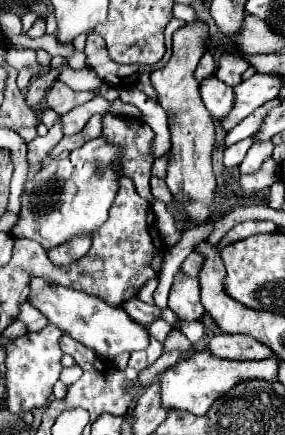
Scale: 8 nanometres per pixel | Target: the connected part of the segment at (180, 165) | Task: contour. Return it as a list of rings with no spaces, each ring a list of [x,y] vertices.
[[[200,20],[186,24],[182,30],[174,34],[172,58],[160,70],[150,74],[152,86],[158,92],[160,106],[172,116],[170,132],[172,132],[172,148],[170,148],[170,166],[166,184],[174,196],[188,196],[188,200],[180,200],[178,208],[188,212],[188,222],[194,226],[206,224],[212,218],[212,206],[216,200],[216,178],[212,172],[212,144],[214,144],[214,122],[210,112],[204,108],[200,100],[200,84],[194,78],[196,64],[200,56],[206,52],[204,40],[208,38],[208,26]]]

